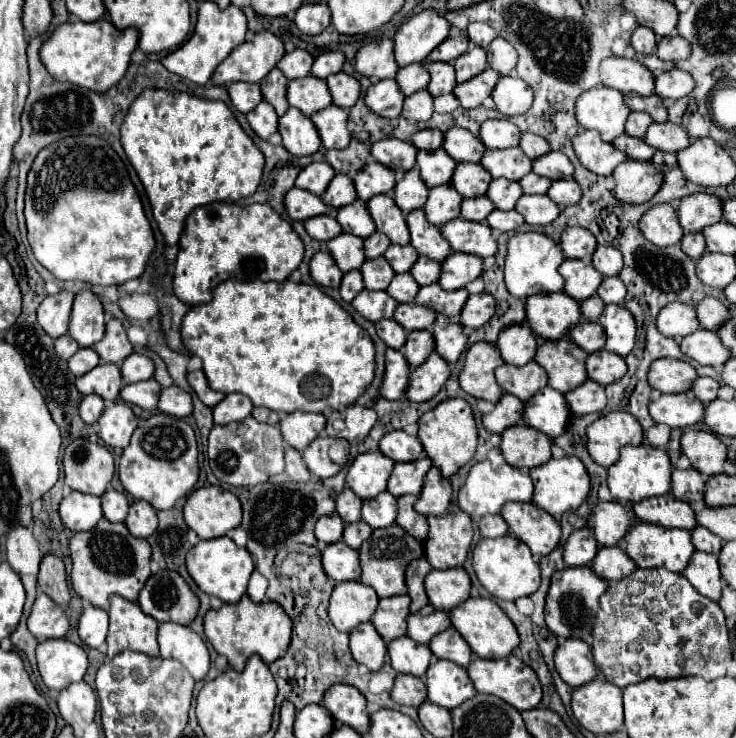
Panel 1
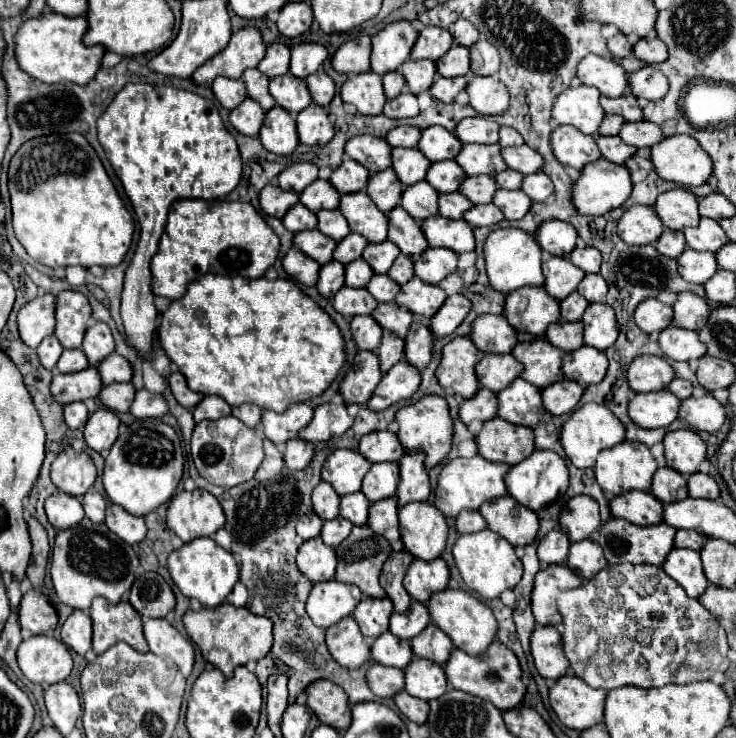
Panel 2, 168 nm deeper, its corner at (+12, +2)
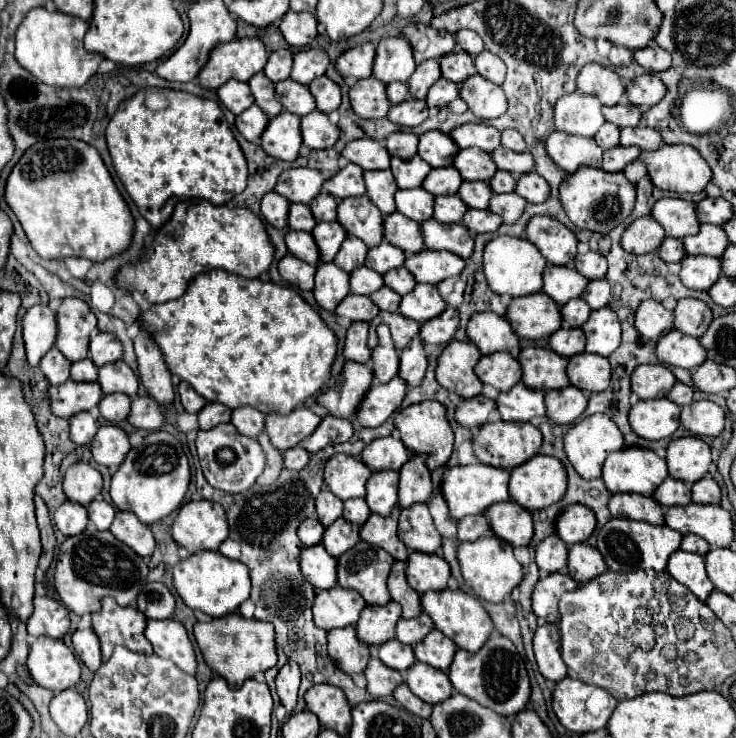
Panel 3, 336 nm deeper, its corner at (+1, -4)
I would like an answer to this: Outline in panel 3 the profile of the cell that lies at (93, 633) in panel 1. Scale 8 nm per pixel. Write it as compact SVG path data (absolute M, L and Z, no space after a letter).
M81 629L73 633L73 649L79 655L79 659L91 669L97 671L101 665L101 645L99 637L93 629Z

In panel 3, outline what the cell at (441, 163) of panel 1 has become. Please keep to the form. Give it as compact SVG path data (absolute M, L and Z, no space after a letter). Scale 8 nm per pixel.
M415 155L407 161L403 161L399 157L391 157L391 171L401 189L413 189L423 183L423 179L431 171L431 165L423 163L423 159L419 159L419 155Z

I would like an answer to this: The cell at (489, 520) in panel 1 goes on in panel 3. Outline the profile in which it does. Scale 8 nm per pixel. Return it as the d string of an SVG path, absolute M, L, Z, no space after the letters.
M473 515L473 517L461 519L457 523L457 527L459 527L457 537L461 541L475 541L475 539L479 539L479 537L483 537L483 535L487 535L491 531L491 527L489 527L489 523L487 523L487 519L483 515Z

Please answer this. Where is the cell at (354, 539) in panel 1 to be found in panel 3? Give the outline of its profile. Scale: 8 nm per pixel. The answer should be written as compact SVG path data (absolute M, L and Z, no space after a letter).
M343 517L337 519L335 523L331 523L329 527L325 527L325 535L323 535L323 545L325 549L333 555L339 557L343 555L347 549L355 547L361 539L359 539L359 525L353 525L349 521L345 521Z

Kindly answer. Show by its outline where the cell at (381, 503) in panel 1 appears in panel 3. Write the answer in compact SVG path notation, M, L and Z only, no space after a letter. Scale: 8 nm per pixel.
M349 499L345 503L345 511L343 511L343 517L355 525L363 525L371 515L371 509L367 507L365 499Z

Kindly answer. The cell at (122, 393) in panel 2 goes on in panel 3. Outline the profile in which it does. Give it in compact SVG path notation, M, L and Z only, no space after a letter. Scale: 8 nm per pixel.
M123 393L105 395L99 403L99 411L101 411L101 417L105 417L111 423L125 421L127 415L131 413L131 397Z

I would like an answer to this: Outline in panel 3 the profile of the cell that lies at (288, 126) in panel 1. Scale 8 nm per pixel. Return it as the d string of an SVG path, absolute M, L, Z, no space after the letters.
M281 111L275 119L271 119L261 135L261 147L265 153L281 161L295 161L301 143L299 117L289 111Z

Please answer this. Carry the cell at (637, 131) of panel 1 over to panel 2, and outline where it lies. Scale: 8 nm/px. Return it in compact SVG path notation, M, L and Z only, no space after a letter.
M606 115L600 123L600 129L598 129L598 135L616 135L620 131L620 125L624 123L622 117L616 117L616 115Z

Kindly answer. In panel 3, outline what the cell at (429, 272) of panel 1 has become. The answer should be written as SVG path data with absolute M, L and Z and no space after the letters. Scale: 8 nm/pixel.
M397 267L393 271L387 271L383 275L383 279L385 279L385 285L389 285L391 289L395 289L399 295L411 293L413 287L417 285L415 277L411 275L411 271L407 271L407 267Z

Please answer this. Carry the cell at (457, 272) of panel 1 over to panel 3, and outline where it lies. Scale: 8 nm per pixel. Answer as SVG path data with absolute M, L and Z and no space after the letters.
M421 251L407 255L405 267L419 283L437 285L449 277L459 275L465 267L465 261L459 259L459 255L451 255L449 251Z

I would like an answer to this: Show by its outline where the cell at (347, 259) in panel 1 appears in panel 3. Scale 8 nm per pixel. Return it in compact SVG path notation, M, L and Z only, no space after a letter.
M291 231L291 233L287 233L285 243L287 243L289 251L291 251L297 259L301 259L301 261L305 261L305 263L309 263L309 265L313 265L313 267L319 265L321 255L319 255L319 247L315 245L315 239L313 239L311 233Z

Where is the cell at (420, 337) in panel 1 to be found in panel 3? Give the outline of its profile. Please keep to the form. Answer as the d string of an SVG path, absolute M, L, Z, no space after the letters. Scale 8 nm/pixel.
M385 325L379 327L379 345L373 349L373 373L379 383L387 383L399 375L399 351L395 351L395 343L387 335Z

